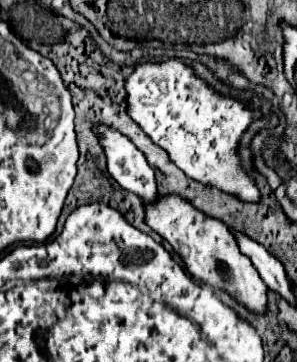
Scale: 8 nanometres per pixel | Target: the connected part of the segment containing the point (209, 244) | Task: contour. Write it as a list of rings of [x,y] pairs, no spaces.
[[[158,195],[154,201],[142,201],[142,203],[146,213],[144,217],[146,225],[174,247],[174,251],[182,257],[192,277],[200,277],[206,285],[228,291],[248,309],[256,313],[264,313],[266,283],[260,279],[250,259],[240,253],[236,239],[222,221],[196,209],[188,199],[180,195]]]

